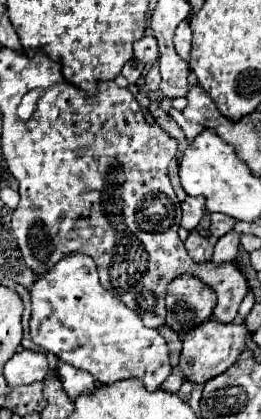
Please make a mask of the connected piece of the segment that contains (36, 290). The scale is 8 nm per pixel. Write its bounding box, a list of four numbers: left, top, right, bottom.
[29,253,171,391]

